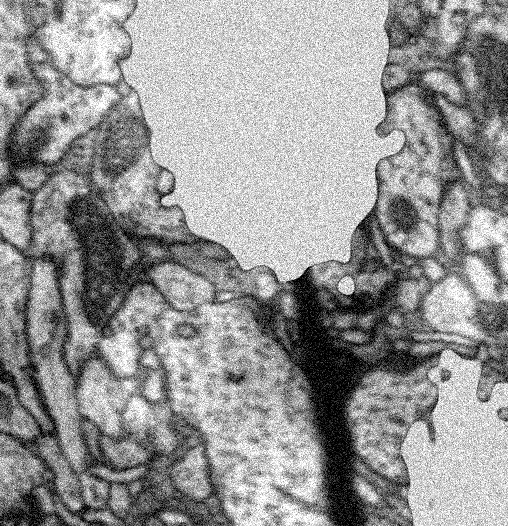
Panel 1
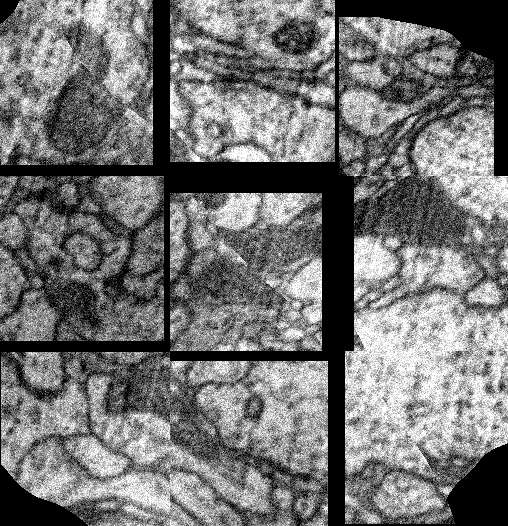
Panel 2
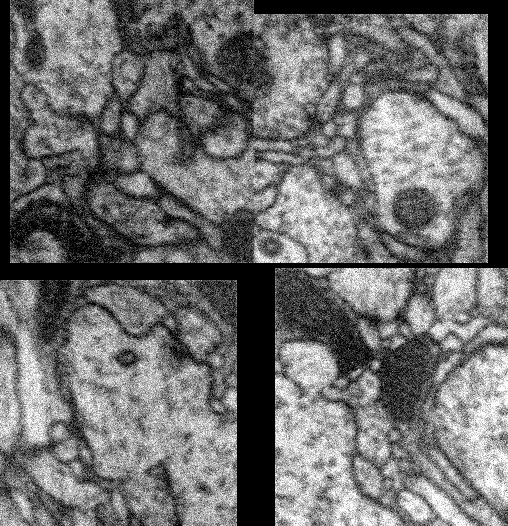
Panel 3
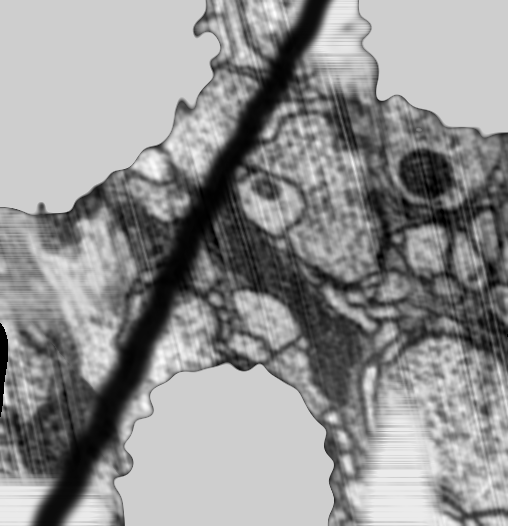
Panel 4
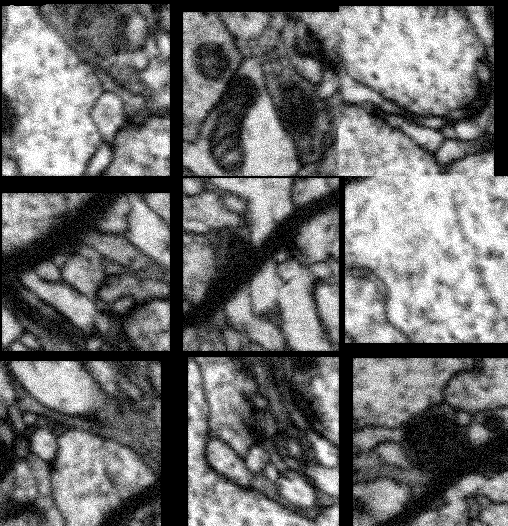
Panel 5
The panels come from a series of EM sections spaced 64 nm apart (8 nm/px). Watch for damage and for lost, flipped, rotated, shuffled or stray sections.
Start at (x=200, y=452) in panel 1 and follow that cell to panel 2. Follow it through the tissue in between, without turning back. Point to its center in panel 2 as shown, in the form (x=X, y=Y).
(x=402, y=493)

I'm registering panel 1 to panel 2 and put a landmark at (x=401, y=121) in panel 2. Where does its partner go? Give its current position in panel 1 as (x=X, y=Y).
(x=465, y=339)

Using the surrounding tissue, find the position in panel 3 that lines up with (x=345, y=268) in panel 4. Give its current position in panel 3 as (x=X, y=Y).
(x=383, y=308)

